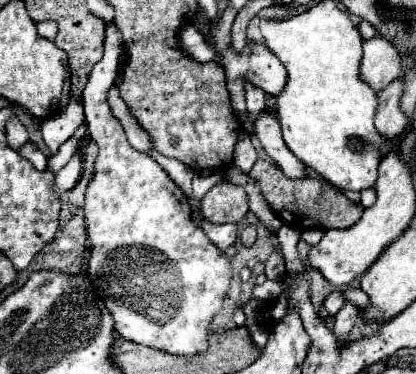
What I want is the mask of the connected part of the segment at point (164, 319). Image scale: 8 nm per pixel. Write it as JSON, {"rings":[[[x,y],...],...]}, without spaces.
{"rings":[[[115,24],[105,30],[105,54],[83,90],[89,136],[99,146],[95,174],[85,192],[85,234],[89,238],[87,272],[93,288],[125,340],[189,356],[207,348],[211,320],[219,312],[231,282],[231,262],[207,234],[193,226],[191,206],[181,188],[147,154],[137,152],[111,114],[107,90],[117,78],[123,38]]]}

